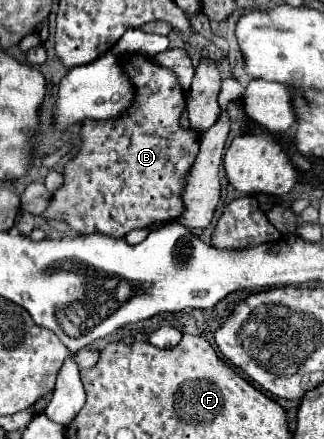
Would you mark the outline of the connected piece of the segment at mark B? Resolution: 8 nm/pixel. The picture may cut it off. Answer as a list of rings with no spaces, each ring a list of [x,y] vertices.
[[[124,55],[122,65],[136,87],[134,105],[114,121],[84,121],[82,149],[64,167],[64,185],[52,195],[42,219],[66,221],[76,233],[108,233],[124,237],[132,229],[148,229],[160,223],[172,223],[184,213],[182,189],[198,155],[198,133],[180,127],[180,115],[186,107],[184,91],[168,69],[152,63],[144,55]]]

